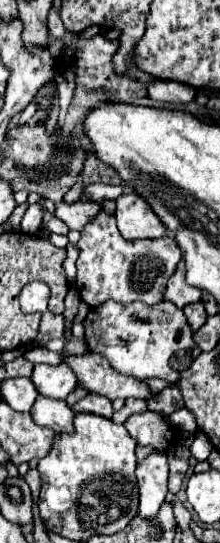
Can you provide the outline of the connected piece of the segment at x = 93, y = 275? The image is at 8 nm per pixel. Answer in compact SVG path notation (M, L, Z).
M103 210L83 226L79 250L75 282L79 286L79 296L91 308L101 306L109 298L121 304L135 300L149 306L159 304L163 300L167 280L173 276L175 266L181 260L181 250L171 236L155 240L125 240L115 226L115 216Z

